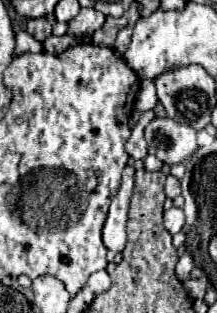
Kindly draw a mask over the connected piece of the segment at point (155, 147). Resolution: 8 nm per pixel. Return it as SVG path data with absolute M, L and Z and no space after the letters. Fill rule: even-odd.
M155 116L147 124L145 140L147 150L169 166L189 160L199 148L197 130L191 128L189 124L179 124L167 116L165 118Z

